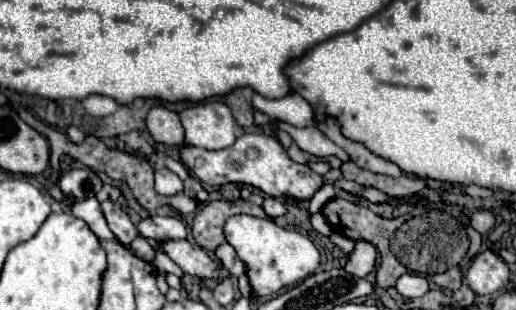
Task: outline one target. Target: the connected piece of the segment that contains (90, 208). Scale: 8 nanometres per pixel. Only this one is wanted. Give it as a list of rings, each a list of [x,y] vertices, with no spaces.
[[[96,198],[76,202],[72,206],[72,214],[76,218],[82,218],[100,240],[114,240],[114,234],[108,228],[108,222],[106,222],[106,218],[102,214],[102,208],[100,208],[100,202]]]

